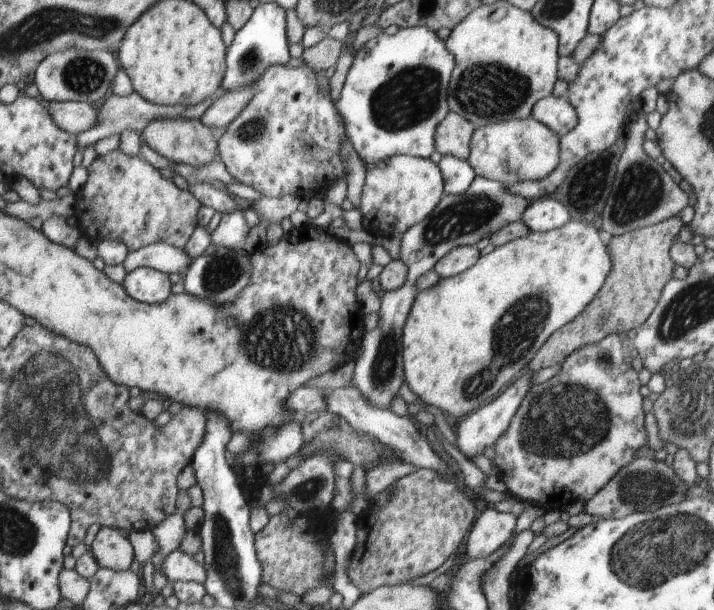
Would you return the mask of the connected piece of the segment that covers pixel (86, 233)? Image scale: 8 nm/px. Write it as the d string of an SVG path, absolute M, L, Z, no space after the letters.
M116 149L106 156L99 156L86 168L88 180L80 188L75 200L79 220L76 222L79 234L97 243L103 240L122 241L130 251L141 249L151 244L171 244L176 248L184 248L193 230L198 227L198 210L201 204L188 191L180 190L172 180L162 178L159 169L148 164L139 156L128 156Z

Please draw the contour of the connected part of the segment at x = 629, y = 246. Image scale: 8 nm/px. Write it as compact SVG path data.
M674 216L654 226L638 228L620 236L606 237L608 252L612 258L612 270L606 276L604 286L578 317L545 340L532 357L527 370L539 372L542 368L562 363L567 356L584 345L600 342L609 333L622 335L632 328L641 327L656 308L662 289L672 280L674 261L670 258L669 250L683 226L682 218Z

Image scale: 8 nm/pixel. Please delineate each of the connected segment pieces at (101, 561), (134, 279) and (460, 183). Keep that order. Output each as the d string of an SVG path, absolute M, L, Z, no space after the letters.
M101 527L91 545L91 552L100 567L116 572L130 569L135 552L130 540L114 527Z
M138 267L129 272L122 285L134 300L149 305L160 304L172 294L168 275L150 267Z
M443 156L437 165L443 176L444 193L452 196L464 194L477 176L467 160Z

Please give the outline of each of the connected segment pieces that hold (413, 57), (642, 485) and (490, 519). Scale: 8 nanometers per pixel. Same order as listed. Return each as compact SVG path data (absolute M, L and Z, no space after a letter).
M423 26L401 28L392 36L381 33L356 51L338 97L336 110L346 124L348 140L365 164L383 162L396 155L430 158L435 150L436 127L449 111L448 85L454 65L454 55L448 52L445 41L436 32Z
M642 456L634 458L632 463L620 468L616 476L595 494L590 500L585 501L584 511L597 519L622 519L633 512L654 511L665 506L672 506L687 499L688 486L680 479L672 467L664 461L650 459Z
M488 508L478 515L465 541L465 555L476 559L494 554L516 528L517 518L512 512Z

